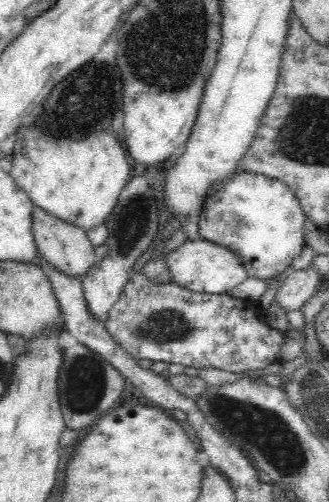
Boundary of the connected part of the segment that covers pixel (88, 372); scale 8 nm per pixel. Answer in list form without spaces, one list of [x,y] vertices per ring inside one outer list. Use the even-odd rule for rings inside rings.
[[[74,345],[64,351],[64,363],[58,371],[58,402],[68,429],[84,429],[86,425],[95,423],[100,415],[106,414],[115,407],[127,380],[120,375],[114,366],[102,356],[90,355],[90,348]]]

